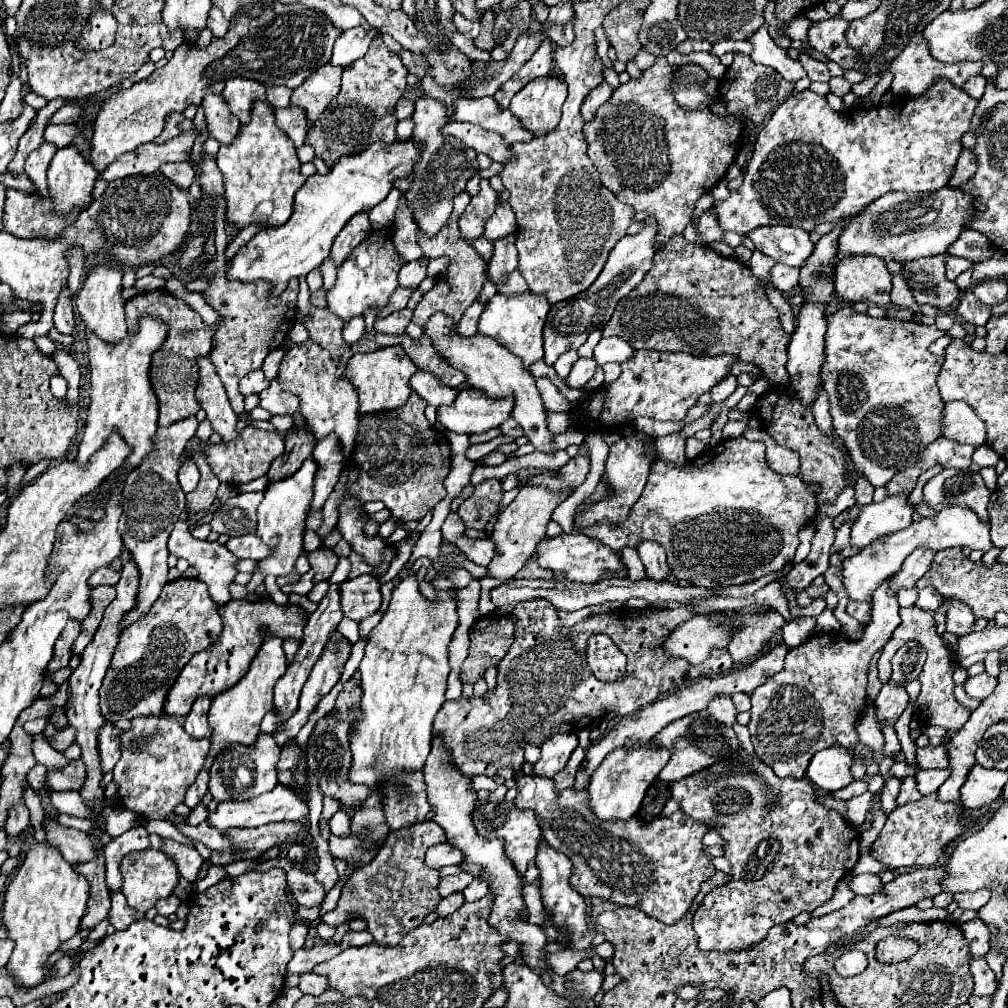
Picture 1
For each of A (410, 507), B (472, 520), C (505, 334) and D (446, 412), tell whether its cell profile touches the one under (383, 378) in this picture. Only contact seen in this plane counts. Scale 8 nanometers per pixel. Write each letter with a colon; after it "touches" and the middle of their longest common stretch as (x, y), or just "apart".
A: touches (389, 409)
B: apart
C: apart
D: apart

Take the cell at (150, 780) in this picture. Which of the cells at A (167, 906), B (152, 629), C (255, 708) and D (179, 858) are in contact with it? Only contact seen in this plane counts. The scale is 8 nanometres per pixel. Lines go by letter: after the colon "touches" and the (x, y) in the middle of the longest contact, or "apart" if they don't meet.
A: apart
B: touches (147, 714)
C: touches (199, 771)
D: apart

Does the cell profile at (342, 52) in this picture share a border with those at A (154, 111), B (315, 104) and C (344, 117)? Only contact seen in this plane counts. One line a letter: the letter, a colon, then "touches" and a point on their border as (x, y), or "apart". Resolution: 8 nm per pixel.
A: touches (332, 47)
B: touches (336, 65)
C: touches (364, 54)

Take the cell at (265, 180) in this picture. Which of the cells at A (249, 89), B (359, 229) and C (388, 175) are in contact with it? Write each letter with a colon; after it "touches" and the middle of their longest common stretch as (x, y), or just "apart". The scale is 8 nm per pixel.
A: touches (252, 108)
B: apart
C: touches (292, 207)

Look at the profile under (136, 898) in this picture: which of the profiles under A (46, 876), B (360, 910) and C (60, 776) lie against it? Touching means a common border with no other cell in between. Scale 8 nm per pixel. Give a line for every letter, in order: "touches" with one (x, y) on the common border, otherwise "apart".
A: apart
B: apart
C: apart

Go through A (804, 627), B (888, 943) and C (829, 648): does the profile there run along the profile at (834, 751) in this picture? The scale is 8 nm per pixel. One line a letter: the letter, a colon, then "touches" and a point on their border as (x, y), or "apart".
A: apart
B: apart
C: touches (835, 743)

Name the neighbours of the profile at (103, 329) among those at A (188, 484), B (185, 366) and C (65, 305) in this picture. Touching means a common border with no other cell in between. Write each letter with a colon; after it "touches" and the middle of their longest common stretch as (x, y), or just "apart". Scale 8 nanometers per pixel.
A: apart
B: touches (125, 316)
C: touches (73, 308)

